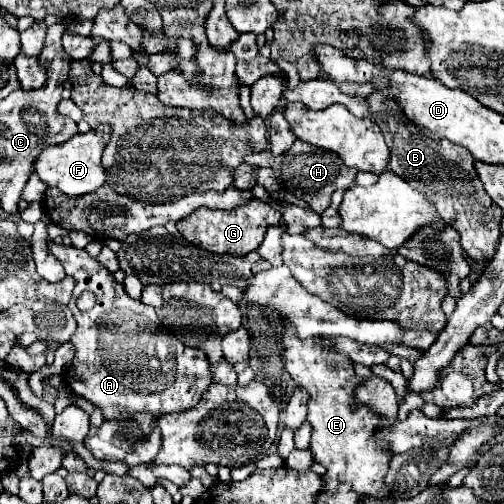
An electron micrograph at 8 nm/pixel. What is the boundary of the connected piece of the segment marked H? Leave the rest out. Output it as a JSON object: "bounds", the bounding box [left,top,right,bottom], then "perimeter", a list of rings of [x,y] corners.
{"bounds":[273,140,357,214],"perimeter":[[[297,140],[287,152],[283,152],[281,156],[275,158],[273,172],[275,172],[275,178],[283,184],[283,188],[287,192],[305,200],[317,214],[327,210],[327,206],[331,204],[331,194],[337,188],[347,188],[357,176],[357,170],[347,168],[341,162],[341,158],[337,158],[337,154],[315,148],[303,140]]]}

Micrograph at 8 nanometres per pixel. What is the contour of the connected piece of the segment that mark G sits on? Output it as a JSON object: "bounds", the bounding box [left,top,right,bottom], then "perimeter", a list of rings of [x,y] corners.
{"bounds":[177,200,281,256],"perimeter":[[[253,200],[253,202],[249,202],[245,206],[237,206],[233,210],[211,210],[211,208],[201,206],[201,208],[193,210],[193,214],[189,214],[181,222],[177,222],[177,230],[181,232],[181,236],[185,240],[189,240],[191,244],[195,244],[207,252],[245,256],[245,254],[257,250],[257,246],[265,238],[267,226],[277,224],[279,220],[281,220],[281,214],[277,214],[277,210],[273,210],[267,202]]]}

